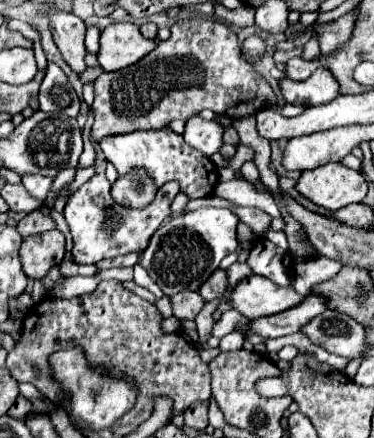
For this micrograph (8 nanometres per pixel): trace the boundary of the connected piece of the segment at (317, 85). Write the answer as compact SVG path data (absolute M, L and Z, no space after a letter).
M317 71L305 81L293 81L285 75L283 79L279 79L279 89L287 103L303 107L323 105L339 95L337 81L333 79L333 75L329 75L329 71Z

